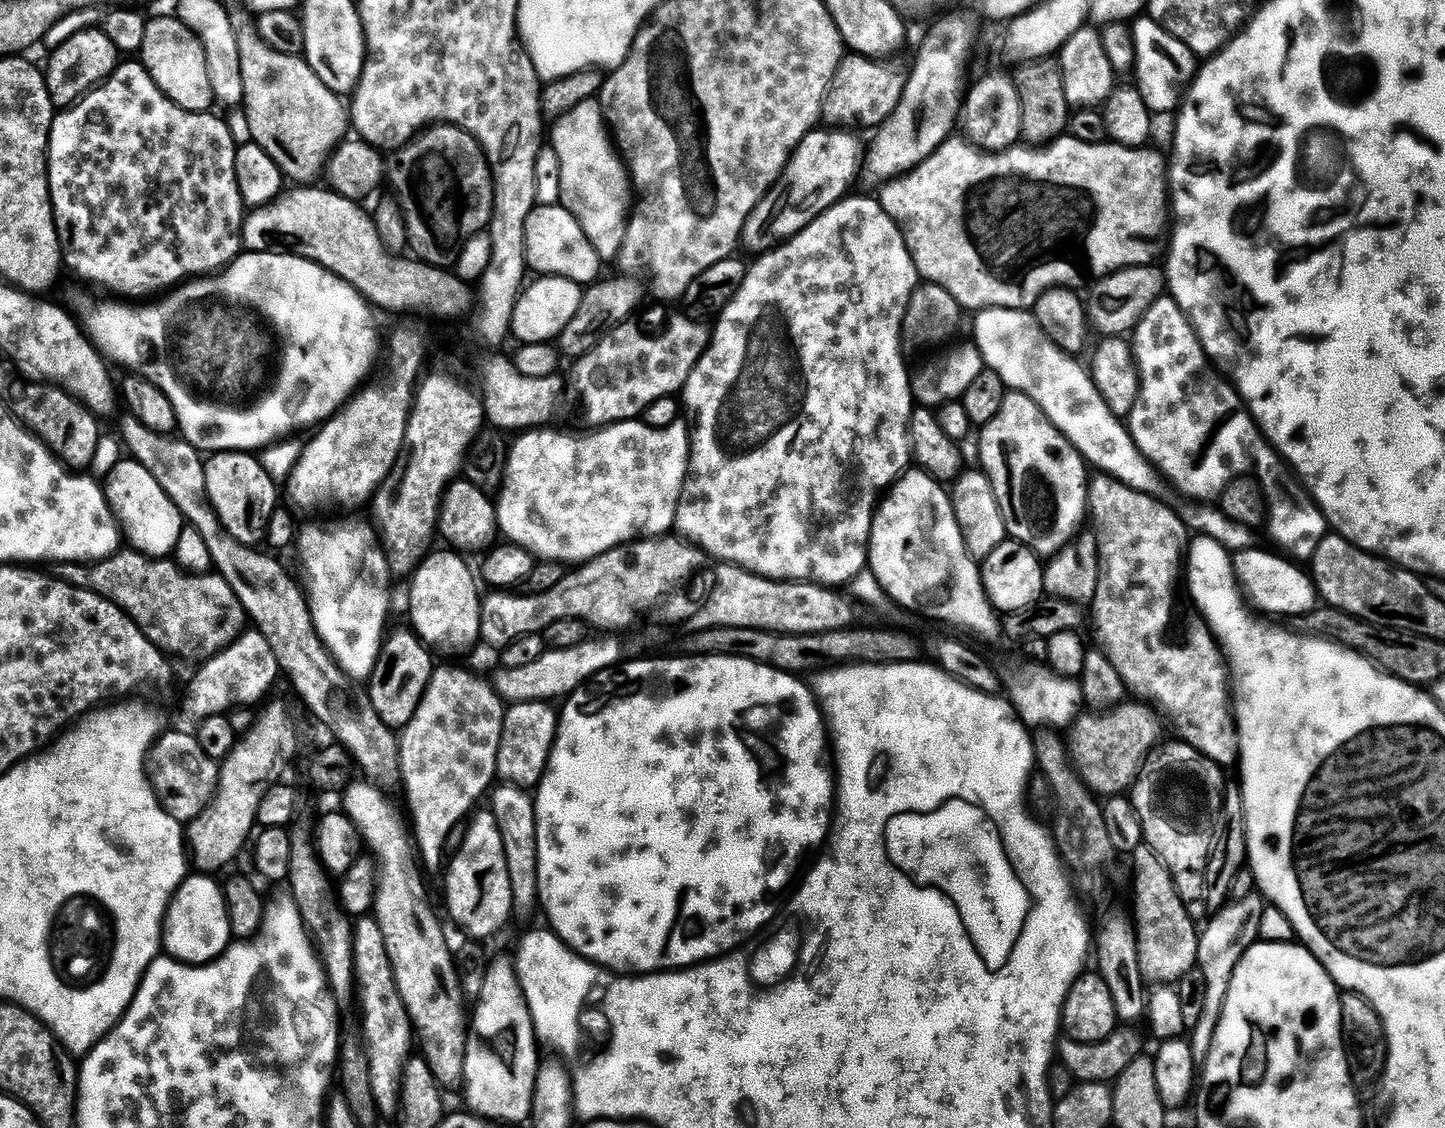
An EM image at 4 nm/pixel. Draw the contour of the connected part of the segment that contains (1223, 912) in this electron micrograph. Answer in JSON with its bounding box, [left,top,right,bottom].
[1190,890,1266,1062]

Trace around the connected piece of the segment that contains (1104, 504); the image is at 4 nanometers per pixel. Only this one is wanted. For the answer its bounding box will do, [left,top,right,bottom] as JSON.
[1088,474,1240,769]

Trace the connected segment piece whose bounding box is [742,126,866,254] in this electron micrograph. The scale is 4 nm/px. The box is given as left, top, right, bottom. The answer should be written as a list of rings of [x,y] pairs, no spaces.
[[[839,126],[825,127],[825,132],[813,130],[802,138],[786,170],[778,182],[758,202],[744,227],[743,247],[755,254],[763,254],[779,248],[786,240],[810,226],[826,210],[830,210],[839,200],[849,195],[852,183],[860,172],[860,155],[865,155],[866,148],[852,130]]]

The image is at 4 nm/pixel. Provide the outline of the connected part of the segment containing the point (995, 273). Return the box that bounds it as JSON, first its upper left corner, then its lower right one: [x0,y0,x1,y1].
[878,134,1170,311]

